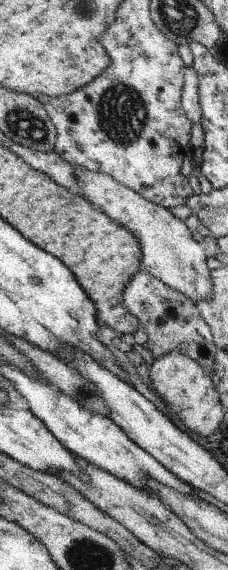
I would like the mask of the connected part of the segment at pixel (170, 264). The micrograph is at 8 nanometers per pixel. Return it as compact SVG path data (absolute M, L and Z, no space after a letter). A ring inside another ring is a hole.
M73 167L78 191L95 206L114 220L128 228L138 238L142 248L142 270L152 274L162 283L188 296L194 303L211 299L211 271L207 268L208 254L202 243L193 239L185 221L178 219L169 209L152 203L130 188L119 184L112 176Z

